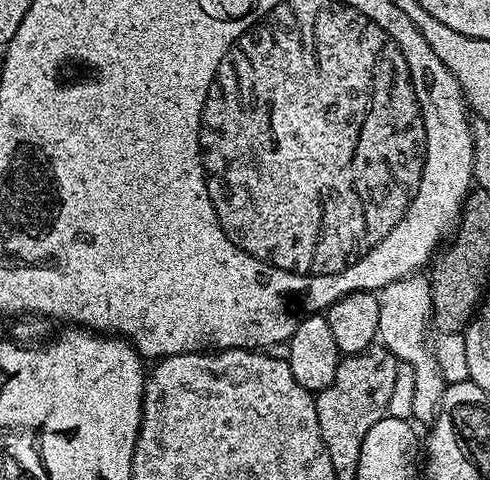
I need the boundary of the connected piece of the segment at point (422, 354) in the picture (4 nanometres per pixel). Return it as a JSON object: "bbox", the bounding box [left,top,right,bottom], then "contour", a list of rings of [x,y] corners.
{"bbox":[377,273,448,425],"contour":[[[415,273],[392,281],[377,292],[377,297],[380,305],[378,339],[381,346],[388,348],[397,357],[399,363],[408,362],[415,367],[416,389],[412,406],[413,418],[422,422],[423,425],[429,425],[438,416],[438,406],[448,386],[445,377],[440,373],[440,367],[436,365],[431,340],[429,338],[426,340],[426,330],[430,331],[432,327],[431,315],[433,313],[430,280],[425,274]]]}

